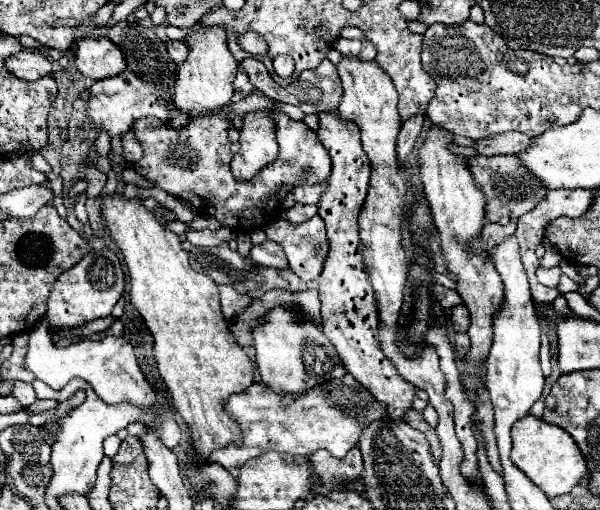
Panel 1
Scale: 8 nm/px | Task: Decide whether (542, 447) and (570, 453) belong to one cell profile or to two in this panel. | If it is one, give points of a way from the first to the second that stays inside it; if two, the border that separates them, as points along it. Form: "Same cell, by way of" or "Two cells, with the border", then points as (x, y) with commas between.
Same cell, by way of (556, 449)

